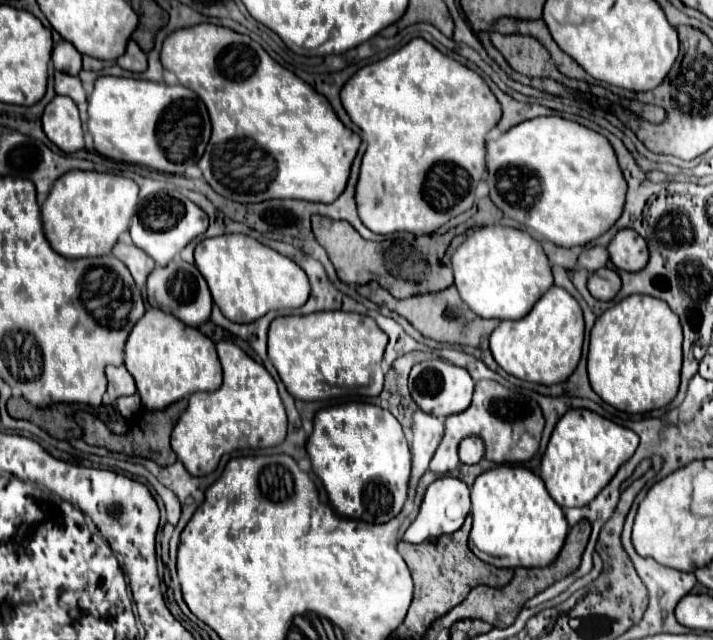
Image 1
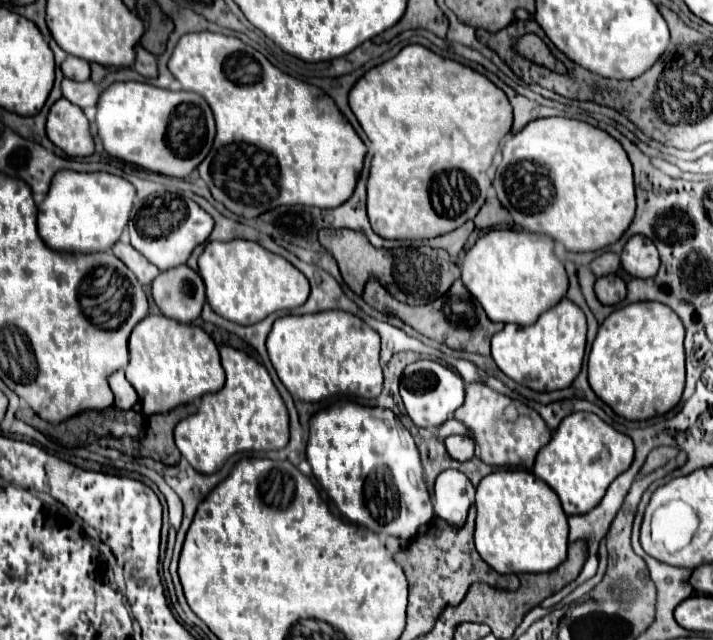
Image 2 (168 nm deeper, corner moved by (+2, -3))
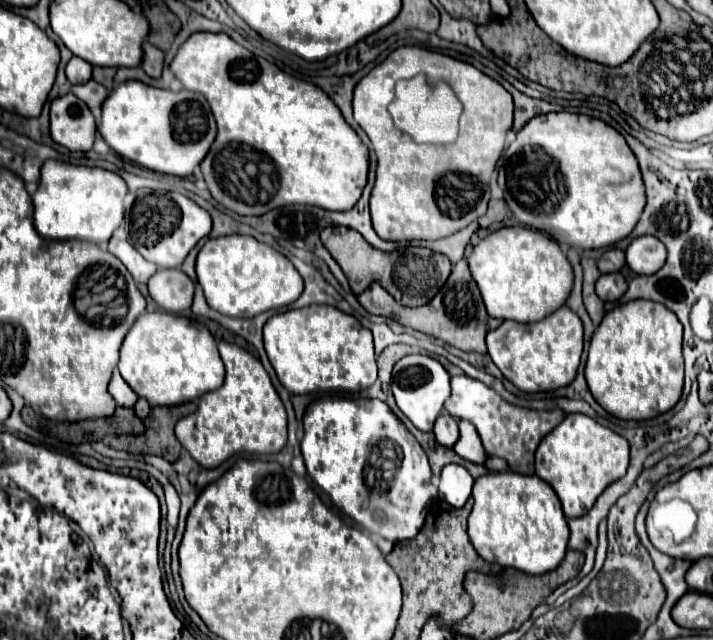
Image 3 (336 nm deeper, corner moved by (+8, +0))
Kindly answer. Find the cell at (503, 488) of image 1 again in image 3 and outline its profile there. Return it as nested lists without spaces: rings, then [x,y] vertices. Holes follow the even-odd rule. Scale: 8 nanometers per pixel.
[[[513,471],[505,473],[487,473],[479,477],[473,485],[473,511],[469,515],[469,539],[475,547],[475,551],[489,563],[497,563],[501,567],[513,567],[529,575],[539,575],[553,571],[567,551],[569,541],[569,527],[567,519],[563,515],[559,497],[553,493],[553,489],[541,481],[537,475],[517,475]]]

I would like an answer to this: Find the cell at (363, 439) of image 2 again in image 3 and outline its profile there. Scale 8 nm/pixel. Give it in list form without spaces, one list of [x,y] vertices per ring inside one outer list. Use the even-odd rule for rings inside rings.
[[[379,399],[318,400],[307,407],[303,427],[305,437],[301,441],[301,453],[307,465],[307,473],[341,511],[345,511],[371,533],[377,533],[391,543],[413,539],[421,531],[427,507],[433,499],[437,499],[437,487],[431,485],[433,473],[427,461],[427,453],[407,431],[407,427],[393,415],[387,403]]]

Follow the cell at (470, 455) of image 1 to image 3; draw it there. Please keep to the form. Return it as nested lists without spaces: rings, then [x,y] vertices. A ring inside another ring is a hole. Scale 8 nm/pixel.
[[[441,413],[435,421],[435,429],[433,429],[437,441],[445,447],[453,447],[455,441],[459,439],[459,427],[457,421],[449,415],[449,413]]]

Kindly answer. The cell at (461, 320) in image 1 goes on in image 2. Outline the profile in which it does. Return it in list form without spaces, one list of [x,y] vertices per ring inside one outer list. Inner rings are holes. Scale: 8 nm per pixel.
[[[461,280],[453,282],[453,286],[449,288],[449,292],[445,296],[437,298],[435,302],[423,304],[423,306],[409,306],[409,304],[401,304],[401,302],[393,300],[389,306],[389,314],[395,314],[405,324],[409,324],[413,330],[417,330],[419,334],[423,334],[431,340],[443,342],[453,350],[467,350],[467,352],[477,352],[477,354],[489,356],[489,340],[493,336],[493,326],[491,326],[493,322],[487,318],[487,314],[479,306],[479,302],[463,288]]]

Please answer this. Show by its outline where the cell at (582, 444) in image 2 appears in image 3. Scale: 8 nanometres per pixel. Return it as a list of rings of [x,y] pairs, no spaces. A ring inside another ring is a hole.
[[[571,413],[557,429],[553,429],[539,445],[535,455],[535,473],[547,481],[557,493],[565,517],[585,515],[597,497],[617,479],[621,479],[629,465],[629,443],[625,437],[599,425],[595,419]]]

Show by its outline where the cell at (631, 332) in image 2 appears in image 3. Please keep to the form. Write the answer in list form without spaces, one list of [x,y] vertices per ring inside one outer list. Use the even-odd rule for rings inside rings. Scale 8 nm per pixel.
[[[635,299],[611,309],[603,317],[601,325],[595,329],[585,365],[585,379],[595,401],[607,413],[625,421],[645,421],[673,409],[683,391],[681,339],[683,339],[683,325],[677,321],[677,315],[665,309],[665,305],[661,303]]]

